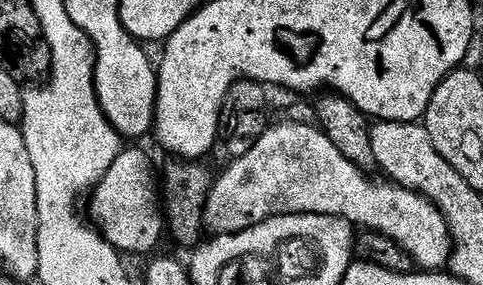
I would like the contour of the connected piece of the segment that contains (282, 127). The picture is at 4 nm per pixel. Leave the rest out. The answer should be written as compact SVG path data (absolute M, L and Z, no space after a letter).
M285 123L278 124L275 128L274 125L267 127L256 146L252 146L252 150L244 154L244 158L225 165L223 172L226 173L215 179L204 210L204 228L207 233L215 237L236 235L251 224L264 222L270 216L302 216L307 212L317 216L336 216L352 225L392 238L392 242L401 245L413 256L419 269L445 269L449 265L453 244L450 241L446 220L434 203L410 188L401 188L399 184L369 180L366 177L369 175L352 162L348 162L348 158L344 158L344 154L340 154L340 150L332 146L332 142L323 134L322 129L313 123Z

